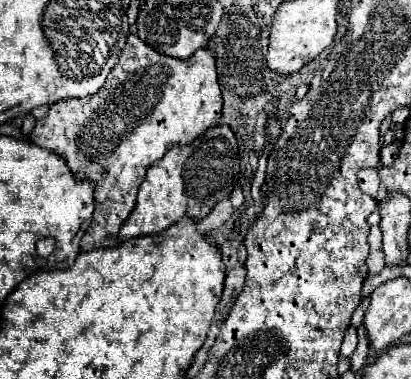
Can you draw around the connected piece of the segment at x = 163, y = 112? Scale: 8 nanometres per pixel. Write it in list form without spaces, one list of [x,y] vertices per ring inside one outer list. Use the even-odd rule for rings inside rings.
[[[130,34],[127,38],[127,46],[123,48],[121,52],[121,60],[119,64],[109,72],[107,76],[107,82],[103,84],[103,88],[97,92],[97,94],[91,94],[89,98],[73,98],[73,100],[61,100],[57,104],[51,104],[49,106],[49,114],[41,120],[37,120],[33,132],[29,134],[29,140],[41,148],[47,148],[55,154],[59,154],[65,164],[69,166],[71,174],[77,178],[77,180],[89,180],[95,184],[95,192],[93,192],[93,198],[95,198],[95,216],[93,216],[93,222],[85,234],[85,240],[89,242],[81,242],[81,250],[83,252],[89,252],[89,250],[95,250],[95,248],[115,248],[119,244],[117,240],[117,234],[119,234],[119,228],[121,224],[129,218],[129,214],[133,212],[135,208],[135,198],[137,198],[137,190],[139,190],[139,184],[143,182],[145,178],[145,172],[147,168],[165,156],[165,152],[171,148],[171,146],[185,146],[189,142],[193,142],[197,136],[201,136],[209,126],[215,126],[217,120],[221,118],[221,90],[219,90],[219,84],[217,84],[217,72],[215,72],[215,60],[213,60],[213,52],[209,52],[207,48],[203,50],[197,50],[189,60],[177,60],[177,58],[171,58],[171,56],[165,56],[165,54],[159,54],[155,52],[151,46],[147,46],[143,40],[139,40],[139,37],[135,34]]]

